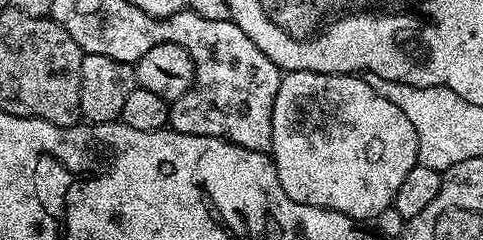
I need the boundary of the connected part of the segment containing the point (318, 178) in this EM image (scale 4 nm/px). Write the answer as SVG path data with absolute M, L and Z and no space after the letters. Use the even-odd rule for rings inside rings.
M288 72L280 79L277 102L273 102L273 142L269 155L275 162L281 190L285 190L285 194L289 194L293 202L328 208L360 222L371 222L377 214L381 214L381 210L394 205L397 189L405 179L405 174L409 174L409 170L413 170L419 163L419 143L417 130L413 130L413 122L409 122L409 118L405 118L405 114L401 114L401 110L397 110L393 102L381 98L381 94L377 94L377 90L373 90L373 86L369 86L362 75L345 72Z

